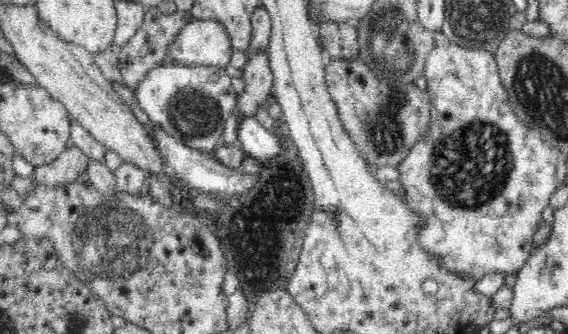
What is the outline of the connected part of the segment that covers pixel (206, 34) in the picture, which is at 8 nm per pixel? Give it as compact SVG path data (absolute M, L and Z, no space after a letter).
M194 19L167 45L166 62L187 67L227 67L231 60L231 40L217 21Z

